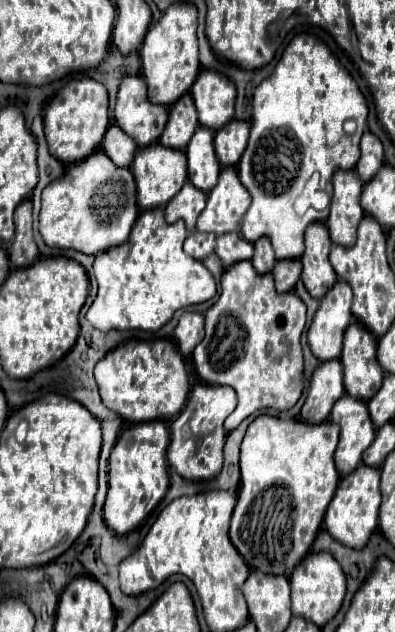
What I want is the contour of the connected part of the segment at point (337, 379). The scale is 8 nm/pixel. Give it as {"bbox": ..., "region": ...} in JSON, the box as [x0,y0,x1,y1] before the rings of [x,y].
{"bbox":[300,360,342,424],"region":[[[338,360],[322,362],[310,382],[308,398],[302,406],[300,420],[308,424],[322,424],[330,418],[330,410],[342,396],[342,364]]]}

